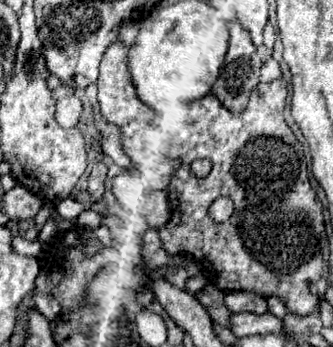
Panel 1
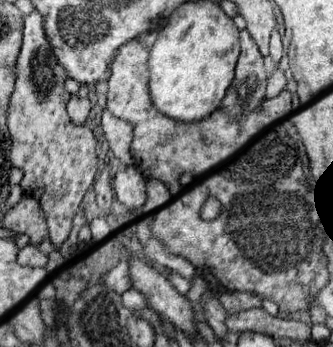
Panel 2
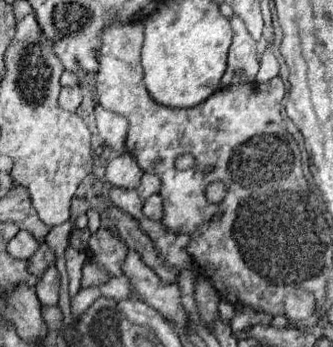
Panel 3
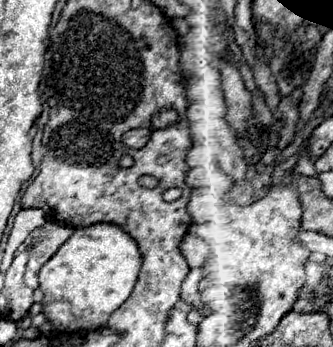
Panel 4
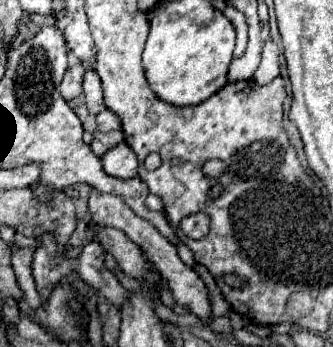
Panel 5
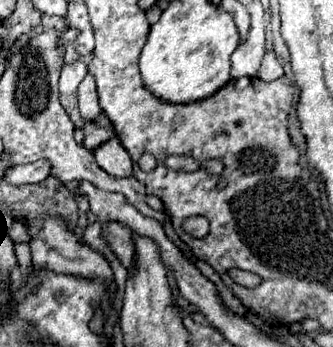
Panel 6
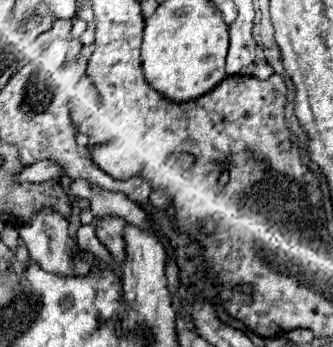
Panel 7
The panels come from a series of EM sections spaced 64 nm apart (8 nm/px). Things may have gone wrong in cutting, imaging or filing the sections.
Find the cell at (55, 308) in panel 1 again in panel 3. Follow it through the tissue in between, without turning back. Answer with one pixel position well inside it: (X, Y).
(48, 290)

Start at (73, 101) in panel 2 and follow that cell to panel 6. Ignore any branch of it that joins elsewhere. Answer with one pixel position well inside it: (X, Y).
(72, 75)

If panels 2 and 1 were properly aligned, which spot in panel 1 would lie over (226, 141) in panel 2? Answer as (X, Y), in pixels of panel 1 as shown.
(223, 120)

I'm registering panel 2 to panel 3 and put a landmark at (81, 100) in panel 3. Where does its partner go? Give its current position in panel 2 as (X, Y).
(90, 105)

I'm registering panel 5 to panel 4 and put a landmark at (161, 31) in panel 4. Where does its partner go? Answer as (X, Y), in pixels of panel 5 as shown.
(243, 299)

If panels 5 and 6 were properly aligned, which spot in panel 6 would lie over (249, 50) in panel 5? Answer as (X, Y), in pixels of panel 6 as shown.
(252, 47)

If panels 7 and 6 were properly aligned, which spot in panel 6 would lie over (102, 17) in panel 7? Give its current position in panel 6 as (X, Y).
(103, 22)

